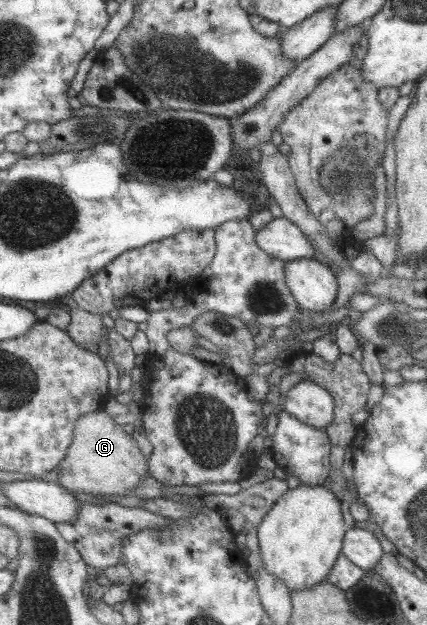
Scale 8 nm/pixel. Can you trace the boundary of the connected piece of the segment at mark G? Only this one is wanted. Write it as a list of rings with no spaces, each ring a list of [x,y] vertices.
[[[101,406],[77,421],[74,443],[60,463],[56,481],[62,487],[80,495],[89,493],[94,496],[130,496],[131,491],[150,476],[149,463],[150,457],[144,456],[132,435],[126,433],[123,425],[116,423]]]

